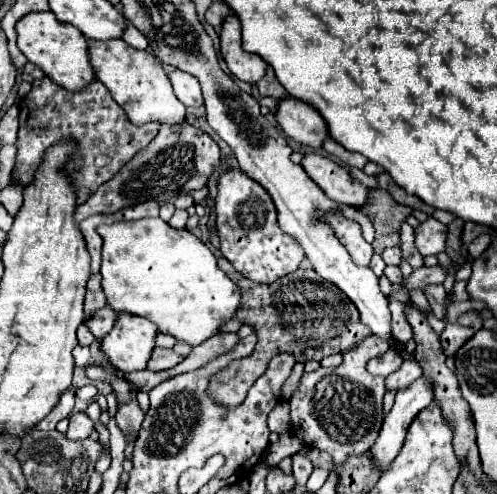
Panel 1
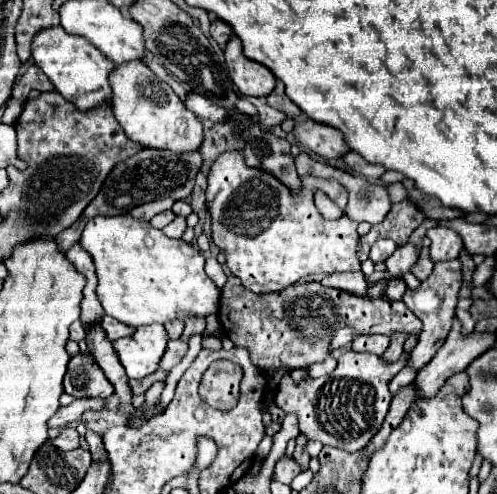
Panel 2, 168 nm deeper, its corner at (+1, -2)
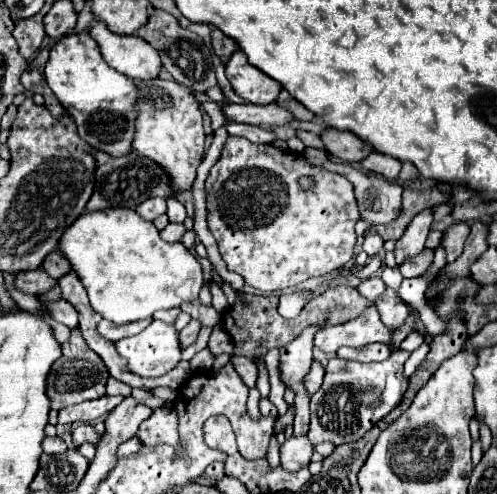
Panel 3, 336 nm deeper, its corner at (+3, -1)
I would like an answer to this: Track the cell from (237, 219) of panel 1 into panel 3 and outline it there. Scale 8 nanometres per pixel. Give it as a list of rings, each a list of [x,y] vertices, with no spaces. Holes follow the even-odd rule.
[[[229,136],[219,154],[219,160],[209,172],[205,190],[207,222],[217,240],[221,258],[225,260],[227,268],[241,274],[245,284],[251,288],[277,292],[289,286],[297,286],[309,278],[319,278],[343,268],[353,256],[357,242],[355,224],[361,220],[353,186],[345,176],[309,164],[299,152],[281,150],[271,144],[253,144],[247,138]],[[301,176],[309,176],[313,186],[301,188]]]

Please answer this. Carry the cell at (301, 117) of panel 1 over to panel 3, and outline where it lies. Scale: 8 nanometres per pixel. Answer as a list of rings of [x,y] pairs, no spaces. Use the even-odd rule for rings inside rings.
[[[325,130],[321,134],[325,148],[331,156],[339,158],[341,162],[361,162],[369,156],[369,152],[375,152],[369,148],[367,142],[359,140],[353,132],[341,132],[341,130]]]

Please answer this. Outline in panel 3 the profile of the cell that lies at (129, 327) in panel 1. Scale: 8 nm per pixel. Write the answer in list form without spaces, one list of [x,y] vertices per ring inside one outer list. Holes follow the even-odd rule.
[[[153,320],[143,332],[117,342],[117,350],[129,362],[129,370],[143,378],[163,376],[181,362],[179,332],[173,324]]]

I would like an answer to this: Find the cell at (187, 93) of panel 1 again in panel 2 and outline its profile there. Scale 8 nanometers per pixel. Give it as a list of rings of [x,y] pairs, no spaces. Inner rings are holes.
[[[187,93],[185,97],[185,107],[189,111],[193,111],[197,117],[201,119],[209,119],[209,121],[215,121],[215,123],[225,123],[229,113],[223,111],[221,107],[213,105],[207,97],[199,95],[199,93]]]

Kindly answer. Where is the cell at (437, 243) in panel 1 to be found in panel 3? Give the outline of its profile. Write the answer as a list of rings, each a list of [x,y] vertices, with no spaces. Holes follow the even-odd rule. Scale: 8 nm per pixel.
[[[457,222],[457,224],[447,228],[447,234],[443,238],[443,246],[447,250],[447,262],[455,262],[455,258],[461,256],[467,236],[469,236],[469,224],[467,222]]]

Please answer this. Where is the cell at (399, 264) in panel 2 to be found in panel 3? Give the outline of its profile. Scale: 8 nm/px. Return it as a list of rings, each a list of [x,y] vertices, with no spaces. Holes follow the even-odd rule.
[[[427,208],[427,210],[421,210],[413,220],[411,224],[407,226],[405,234],[397,240],[395,244],[395,258],[397,258],[397,266],[403,264],[405,258],[409,256],[415,256],[419,254],[423,248],[425,248],[425,240],[427,240],[427,234],[431,230],[431,222],[433,222],[433,210]]]

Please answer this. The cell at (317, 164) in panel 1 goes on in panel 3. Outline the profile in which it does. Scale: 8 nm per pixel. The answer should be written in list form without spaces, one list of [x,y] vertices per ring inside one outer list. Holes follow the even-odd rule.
[[[305,148],[303,152],[305,158],[309,158],[309,162],[313,162],[315,166],[323,166],[331,172],[339,172],[343,174],[355,188],[355,196],[357,196],[357,202],[359,202],[359,212],[361,212],[361,218],[367,220],[367,222],[373,222],[373,224],[387,224],[387,222],[393,222],[399,214],[401,214],[401,194],[403,194],[403,188],[397,184],[397,182],[389,182],[385,180],[383,176],[369,176],[349,164],[343,164],[343,162],[333,162],[325,156],[323,150],[317,150],[317,148]]]

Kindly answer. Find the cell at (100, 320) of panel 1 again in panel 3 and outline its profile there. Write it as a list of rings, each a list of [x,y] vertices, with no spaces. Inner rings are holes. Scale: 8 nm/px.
[[[149,318],[149,320],[137,320],[137,322],[131,322],[131,324],[125,324],[125,326],[117,326],[117,324],[109,322],[109,320],[101,320],[101,322],[99,322],[99,334],[105,336],[105,338],[109,338],[109,340],[113,340],[113,342],[117,342],[117,340],[121,340],[121,338],[139,334],[139,332],[145,330],[151,322],[153,322],[153,318]]]

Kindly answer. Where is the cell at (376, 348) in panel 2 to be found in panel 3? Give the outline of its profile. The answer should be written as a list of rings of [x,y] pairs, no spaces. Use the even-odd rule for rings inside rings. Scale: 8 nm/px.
[[[369,344],[363,348],[341,348],[339,356],[343,360],[355,360],[355,362],[379,362],[387,360],[391,354],[389,346],[383,344]]]

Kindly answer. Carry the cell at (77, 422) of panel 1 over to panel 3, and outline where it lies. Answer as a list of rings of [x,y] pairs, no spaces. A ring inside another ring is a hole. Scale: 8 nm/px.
[[[45,438],[43,440],[43,452],[45,454],[61,454],[61,452],[65,452],[67,450],[67,446],[65,446],[65,442],[61,440],[61,438]]]

